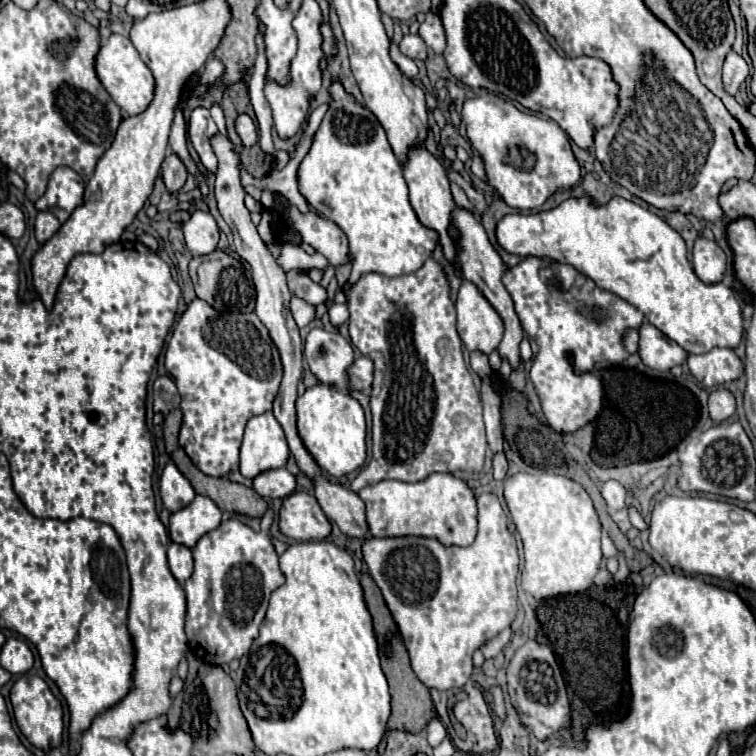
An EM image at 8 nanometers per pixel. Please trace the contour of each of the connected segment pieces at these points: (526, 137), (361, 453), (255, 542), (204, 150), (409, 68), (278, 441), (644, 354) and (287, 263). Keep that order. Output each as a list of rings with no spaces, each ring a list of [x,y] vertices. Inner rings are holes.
[[[493,93],[478,95],[462,105],[462,119],[466,123],[466,135],[472,147],[480,153],[488,173],[488,185],[500,193],[500,197],[514,209],[538,209],[558,189],[574,187],[580,181],[580,165],[572,153],[568,135],[558,123],[542,119],[540,115],[524,113],[510,101],[504,101]],[[508,147],[526,147],[536,153],[536,167],[528,173],[504,163]]]
[[[318,383],[308,387],[296,401],[298,433],[306,449],[314,455],[316,463],[332,477],[348,475],[360,469],[366,461],[366,421],[362,405],[350,391]]]
[[[238,519],[222,521],[220,527],[202,535],[194,551],[194,573],[186,581],[186,635],[190,651],[212,665],[226,665],[232,659],[240,659],[258,637],[258,627],[266,615],[270,593],[284,583],[284,575],[278,567],[276,549],[266,533],[258,533]]]
[[[204,107],[194,109],[190,115],[190,121],[188,121],[190,141],[192,141],[192,147],[196,149],[196,153],[200,155],[202,165],[212,173],[214,173],[214,167],[218,165],[218,161],[214,159],[214,151],[210,151],[210,135],[214,135],[214,131],[218,131],[218,127],[212,121],[210,111]]]
[[[396,43],[390,45],[390,57],[392,57],[392,61],[398,65],[398,69],[400,69],[406,77],[416,77],[416,75],[418,75],[418,67],[414,65],[414,61],[408,59],[406,55],[402,55]]]
[[[272,411],[252,417],[246,425],[240,447],[240,473],[252,479],[258,471],[284,467],[288,457],[290,449],[284,431]]]
[[[642,323],[638,335],[638,355],[642,363],[650,369],[668,371],[670,367],[680,365],[688,355],[674,341],[666,339],[656,327],[650,327],[650,323]]]
[[[282,245],[280,255],[278,255],[278,265],[284,271],[290,269],[310,269],[312,265],[318,269],[326,269],[330,263],[326,257],[304,257],[304,251],[296,245]]]

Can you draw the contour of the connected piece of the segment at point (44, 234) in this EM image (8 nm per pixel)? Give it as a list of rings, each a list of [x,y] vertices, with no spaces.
[[[40,211],[38,213],[36,223],[34,223],[34,235],[36,235],[36,241],[40,245],[46,243],[58,229],[60,229],[60,221],[50,211]]]

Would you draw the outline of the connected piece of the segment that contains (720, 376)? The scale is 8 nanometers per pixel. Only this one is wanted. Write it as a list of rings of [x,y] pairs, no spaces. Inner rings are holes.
[[[714,347],[702,355],[688,355],[686,359],[690,373],[704,385],[724,385],[742,375],[742,361],[736,357],[732,349]]]

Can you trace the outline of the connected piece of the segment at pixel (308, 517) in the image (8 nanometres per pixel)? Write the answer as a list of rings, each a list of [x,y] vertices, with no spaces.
[[[296,491],[282,501],[280,531],[296,541],[322,541],[330,535],[332,523],[308,491]]]

